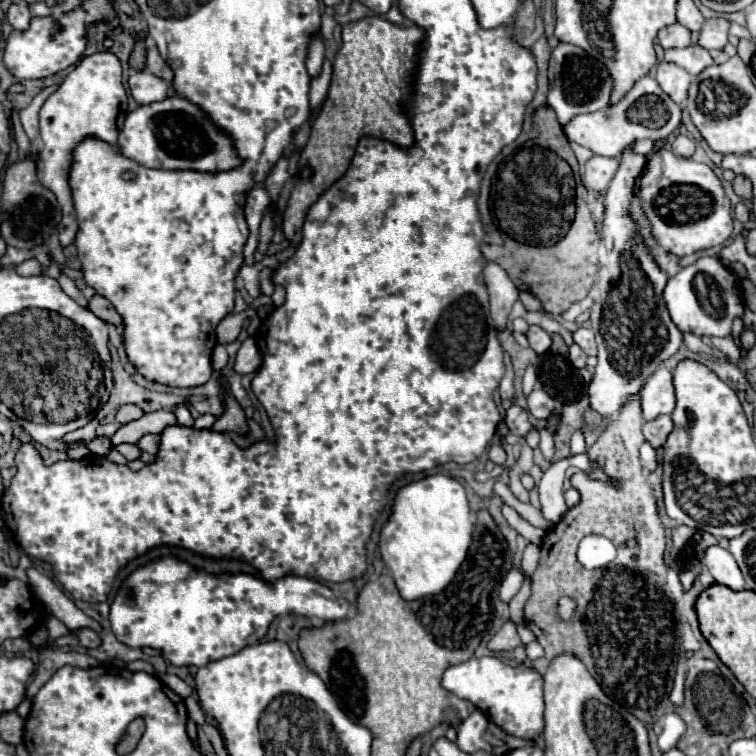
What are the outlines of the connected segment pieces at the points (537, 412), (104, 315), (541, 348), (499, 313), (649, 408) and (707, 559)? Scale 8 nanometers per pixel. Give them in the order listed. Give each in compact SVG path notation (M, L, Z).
M533 390L527 396L527 404L529 404L529 412L539 420L547 420L555 410L555 400L543 390Z
M95 294L91 300L89 300L89 310L101 318L103 322L107 324L113 324L113 326L121 326L121 316L117 314L117 310L111 306L111 302L99 294Z
M529 326L527 340L529 340L529 346L537 354L545 354L549 350L549 346L551 346L551 336L541 326Z
M491 260L485 262L483 280L485 280L487 292L489 292L491 318L495 322L495 328L503 328L503 326L507 326L507 314L511 312L513 302L519 298L519 290L509 280L507 272Z
M659 368L641 388L641 408L645 420L655 420L661 414L671 414L675 408L673 374L667 368Z
M719 544L709 546L703 556L703 566L709 570L713 580L717 584L723 584L731 590L743 590L745 580L741 576L741 570L737 568L737 562L733 560L733 554Z

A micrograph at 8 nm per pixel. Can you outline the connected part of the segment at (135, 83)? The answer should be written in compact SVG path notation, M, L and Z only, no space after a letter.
M139 70L131 72L129 90L137 104L151 104L167 96L167 82L161 80L159 76L153 76L149 70Z

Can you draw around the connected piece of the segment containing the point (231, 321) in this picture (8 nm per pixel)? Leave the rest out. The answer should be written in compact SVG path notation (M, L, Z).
M229 314L225 316L219 326L217 326L217 338L219 344L231 344L237 340L239 332L241 332L241 324L245 320L245 314Z

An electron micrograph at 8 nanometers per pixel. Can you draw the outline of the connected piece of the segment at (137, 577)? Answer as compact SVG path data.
M161 558L147 566L137 568L127 576L123 586L119 588L113 604L111 604L111 630L119 642L131 648L159 648L163 656L173 666L205 666L207 662L231 656L241 648L255 644L261 640L269 628L269 624L277 616L297 614L305 618L319 618L321 622L345 620L349 614L351 602L343 596L335 598L335 592L315 580L301 576L285 576L273 582L265 582L263 578L237 574L237 576L211 576L201 570L191 568L175 558Z

